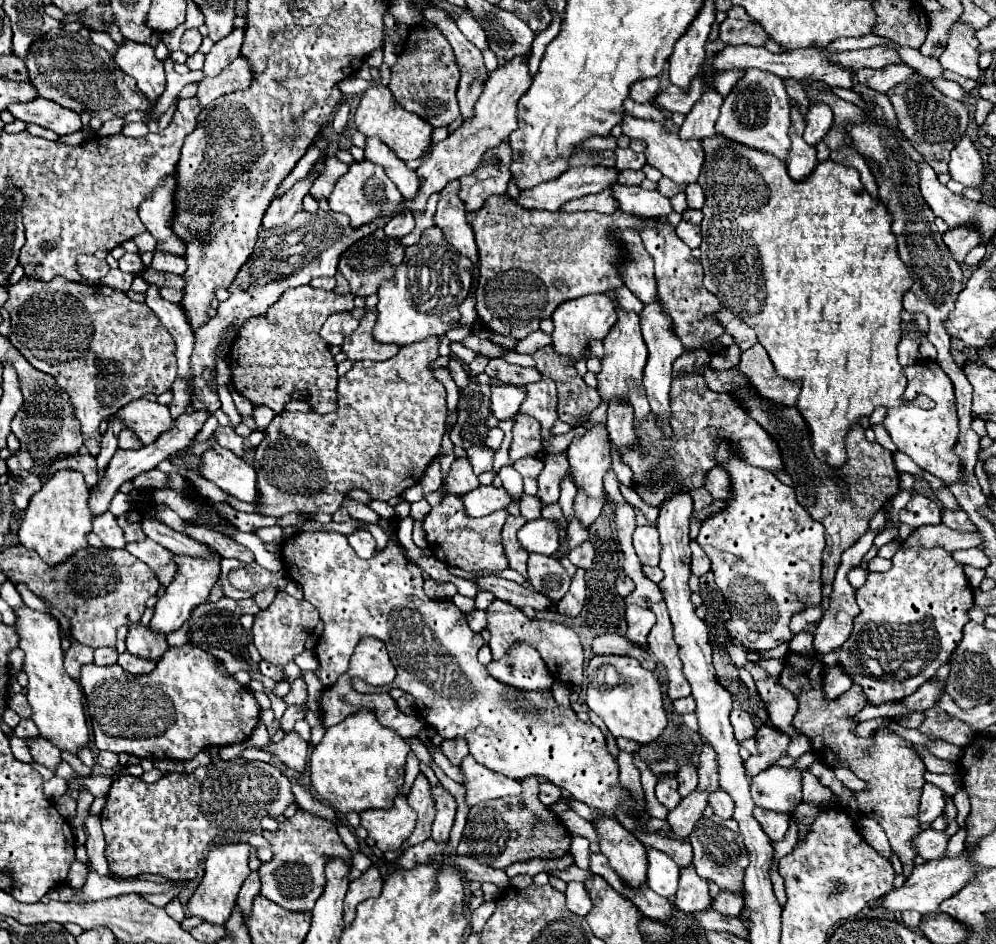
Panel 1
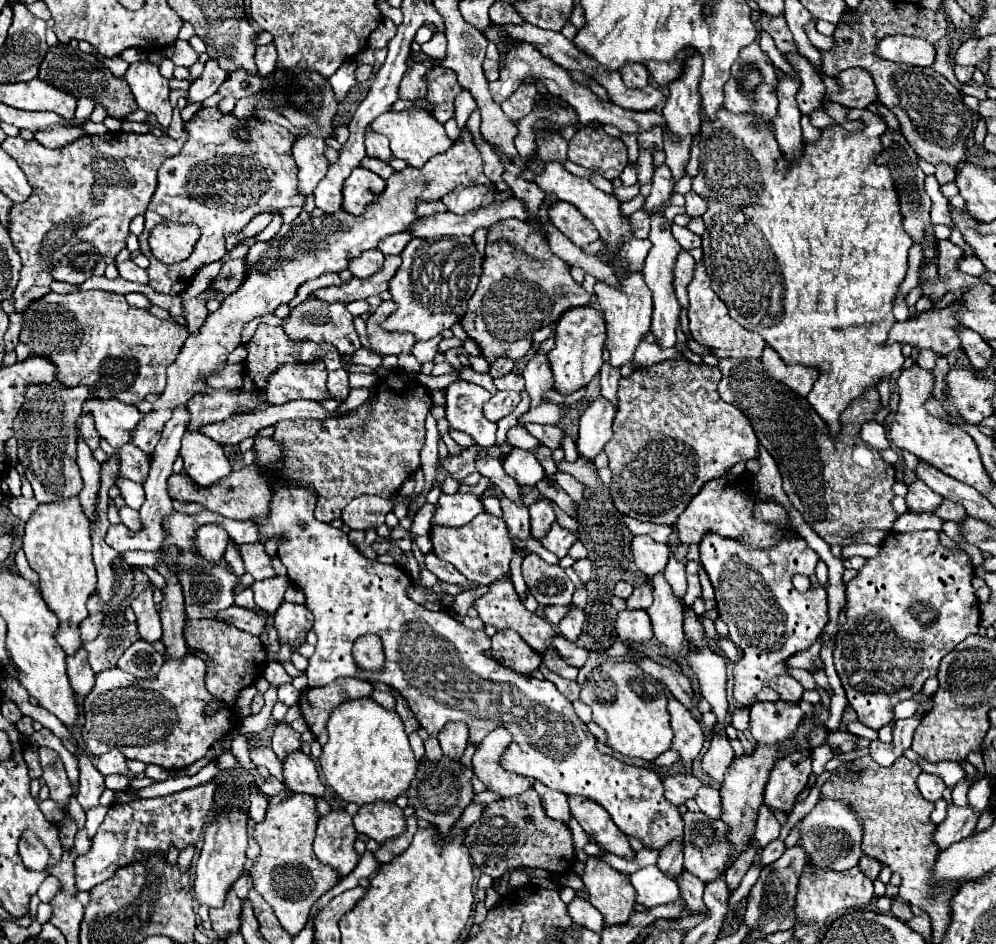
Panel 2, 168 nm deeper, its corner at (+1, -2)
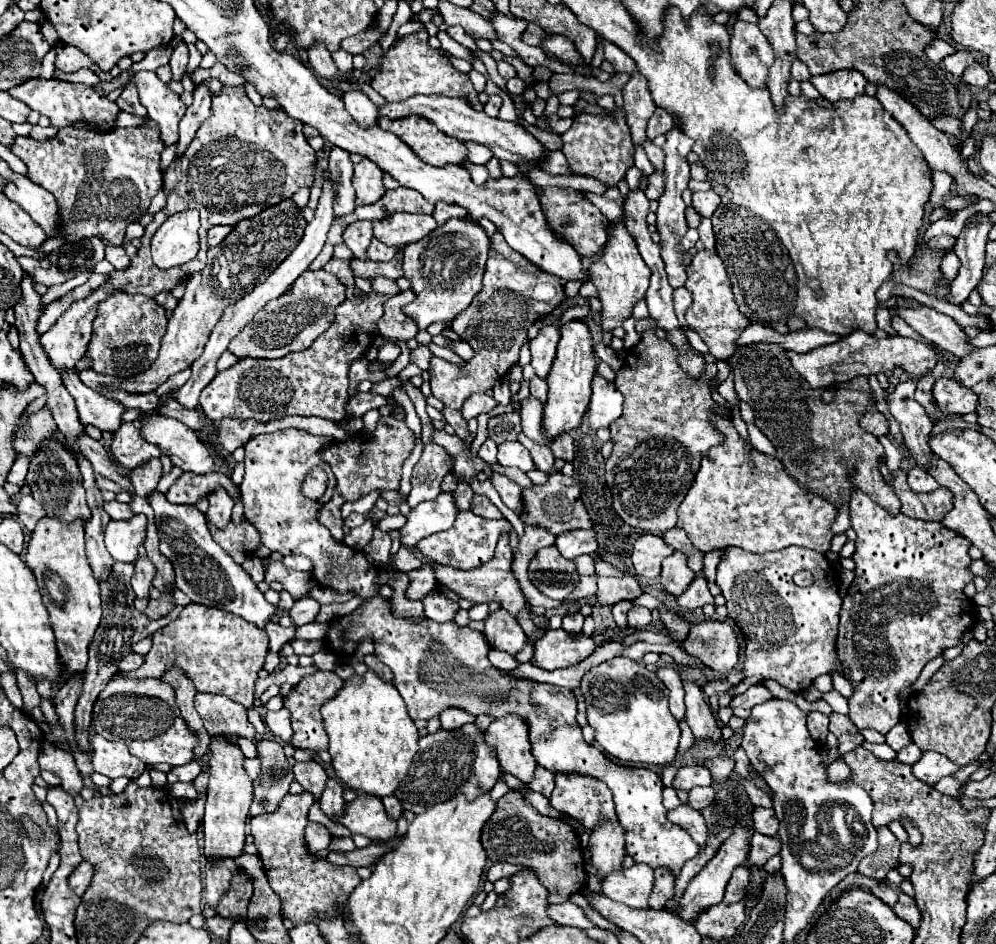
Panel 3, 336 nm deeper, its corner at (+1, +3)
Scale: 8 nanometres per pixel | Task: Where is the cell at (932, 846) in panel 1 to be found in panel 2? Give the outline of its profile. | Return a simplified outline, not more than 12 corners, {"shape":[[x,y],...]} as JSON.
{"shape":[[948,803],[934,833],[940,849],[970,837],[980,813]]}

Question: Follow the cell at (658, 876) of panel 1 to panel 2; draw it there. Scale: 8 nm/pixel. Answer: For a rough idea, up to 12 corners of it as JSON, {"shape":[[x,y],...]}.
{"shape":[[656,865],[630,875],[636,903],[654,907],[680,895]]}

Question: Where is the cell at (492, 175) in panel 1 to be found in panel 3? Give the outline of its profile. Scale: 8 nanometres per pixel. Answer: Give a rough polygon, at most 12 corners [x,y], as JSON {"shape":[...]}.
{"shape":[[438,202],[434,218],[442,226],[450,218],[466,218],[466,208]]}

